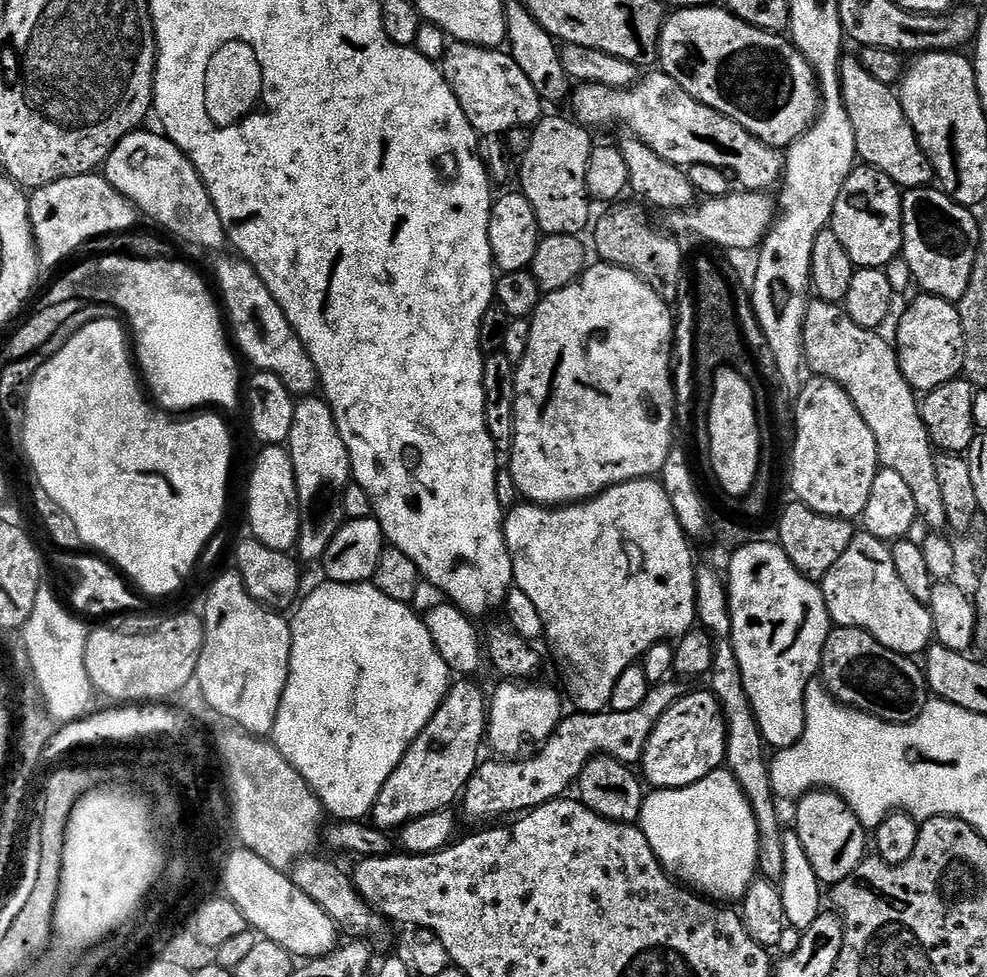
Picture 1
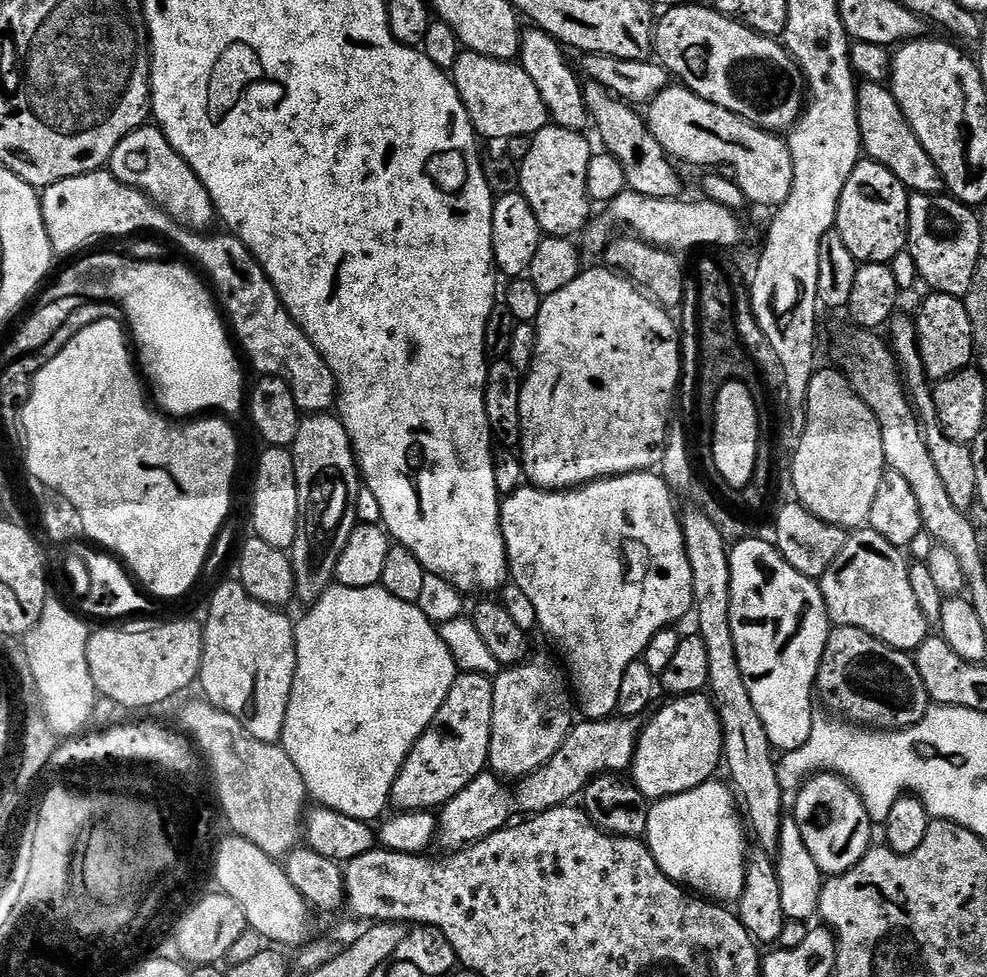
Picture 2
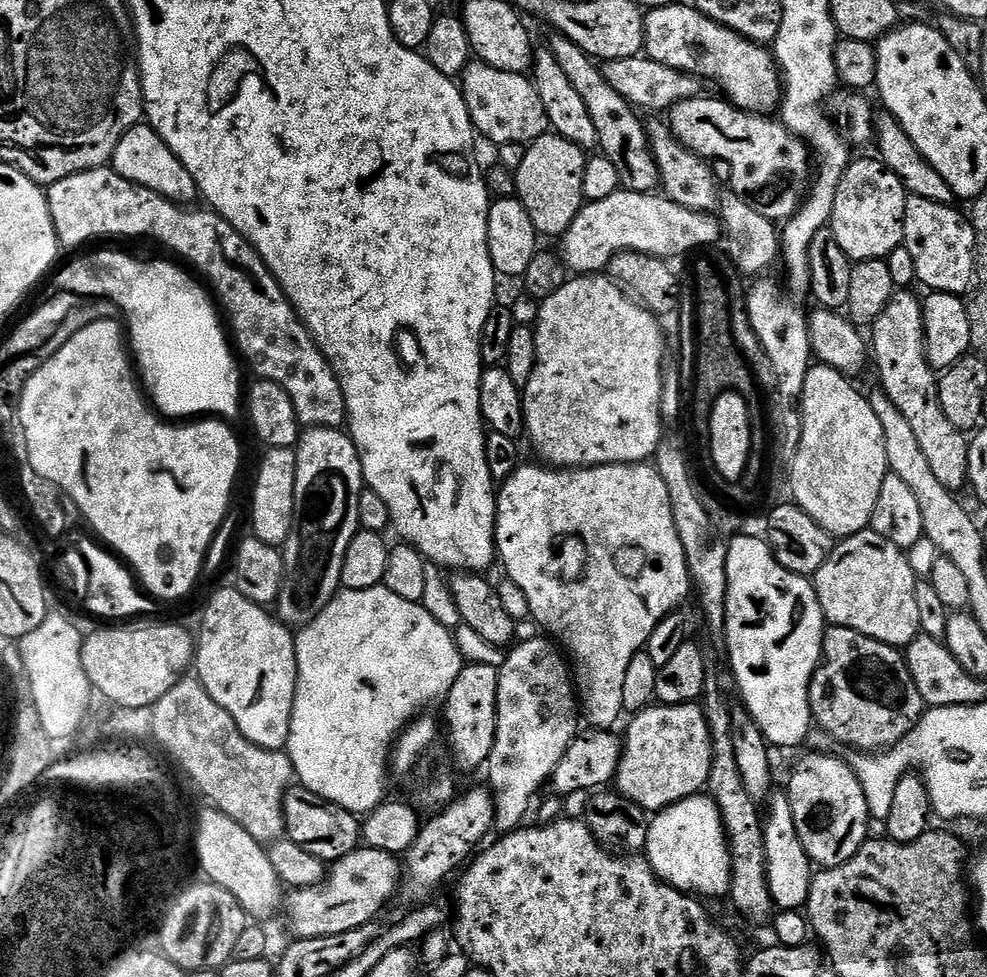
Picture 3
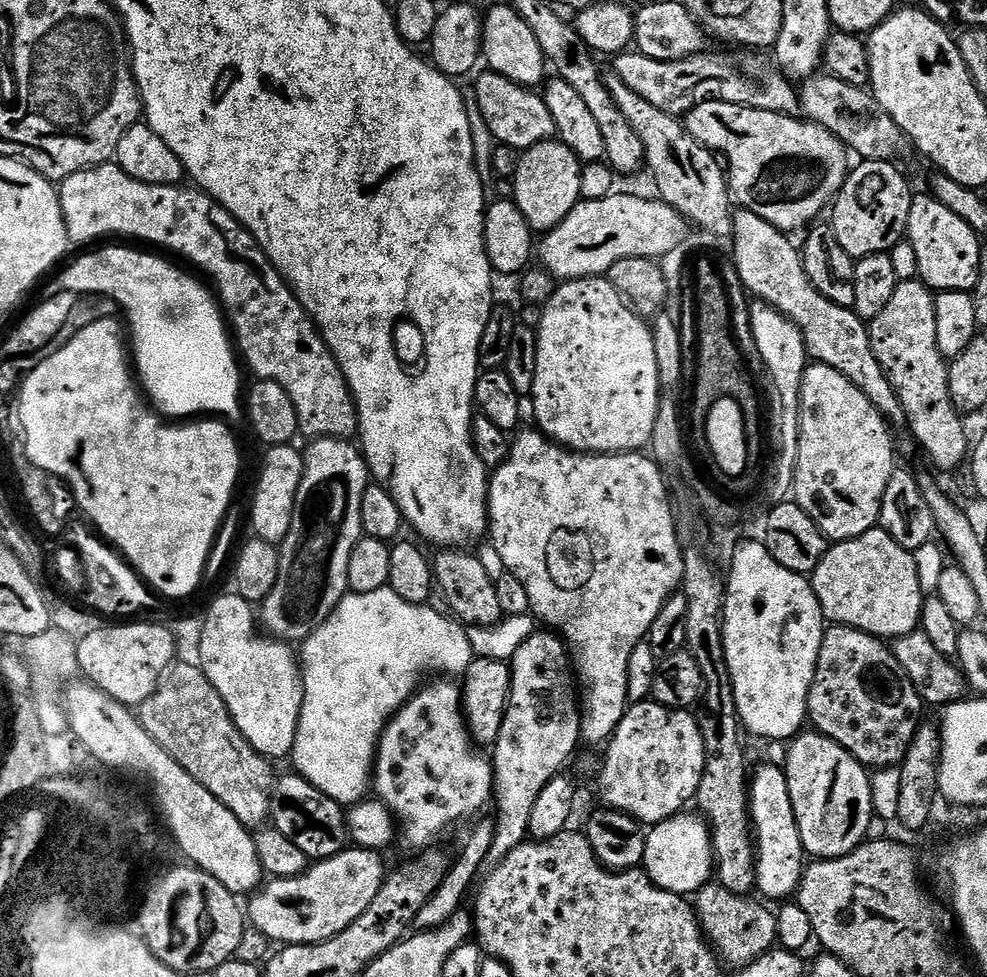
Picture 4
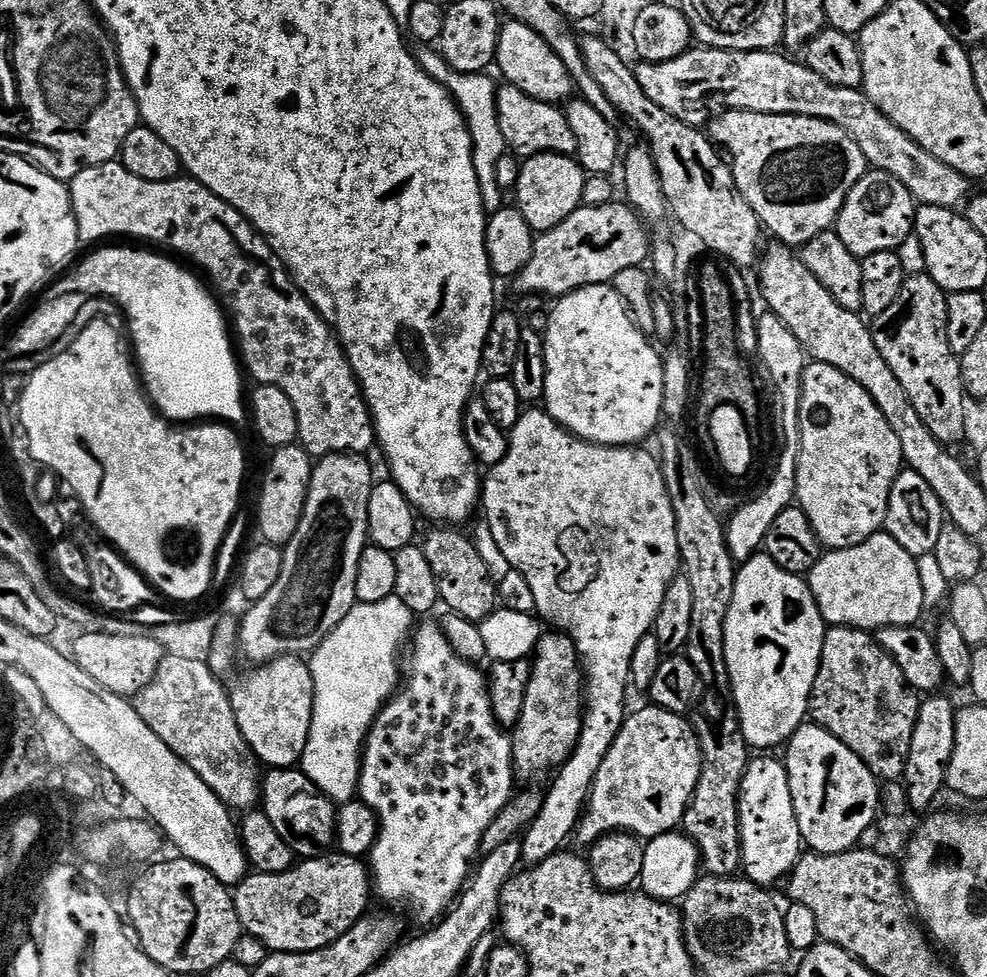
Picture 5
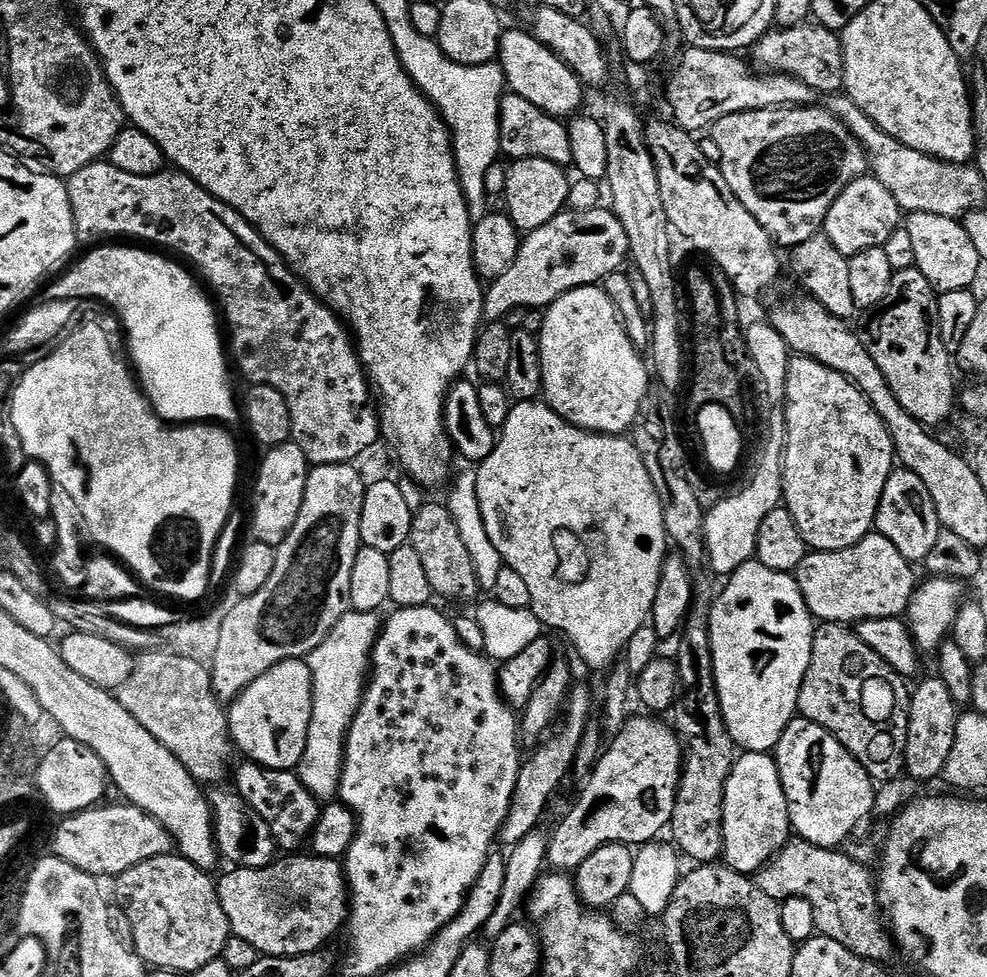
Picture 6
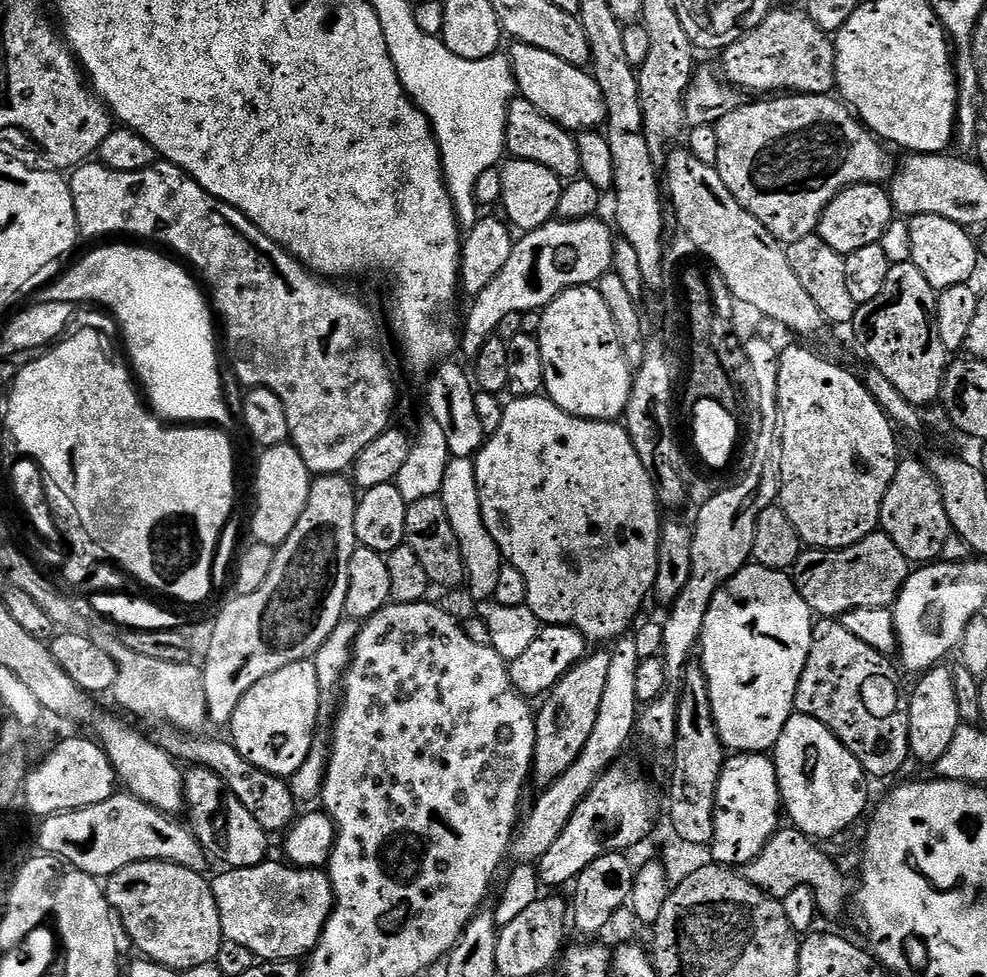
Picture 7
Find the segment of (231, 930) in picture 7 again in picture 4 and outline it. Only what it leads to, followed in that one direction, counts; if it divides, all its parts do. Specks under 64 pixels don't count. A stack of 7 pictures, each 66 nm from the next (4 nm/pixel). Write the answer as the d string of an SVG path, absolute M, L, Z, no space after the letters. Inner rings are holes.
M349 846L337 856L313 863L294 878L269 879L246 904L247 923L276 946L317 944L342 934L366 914L384 886L386 871L380 856L370 848Z

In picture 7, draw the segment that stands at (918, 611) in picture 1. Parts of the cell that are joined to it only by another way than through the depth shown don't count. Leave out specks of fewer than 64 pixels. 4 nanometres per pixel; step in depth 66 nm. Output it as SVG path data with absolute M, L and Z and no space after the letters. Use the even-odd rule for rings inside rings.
M877 530L848 548L801 551L800 557L796 559L796 567L791 569L790 575L796 581L796 589L817 617L841 618L848 611L861 610L863 607L891 609L910 575L910 561L904 557L902 550L898 550L898 546L894 546L889 536Z

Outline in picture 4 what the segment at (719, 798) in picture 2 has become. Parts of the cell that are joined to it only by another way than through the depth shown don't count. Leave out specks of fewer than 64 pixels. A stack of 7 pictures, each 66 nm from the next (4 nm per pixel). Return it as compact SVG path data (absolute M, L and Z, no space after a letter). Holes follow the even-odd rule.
M688 815L671 816L647 833L642 863L643 871L656 885L667 892L677 892L682 897L699 892L714 876L713 841L709 825L699 815Z

